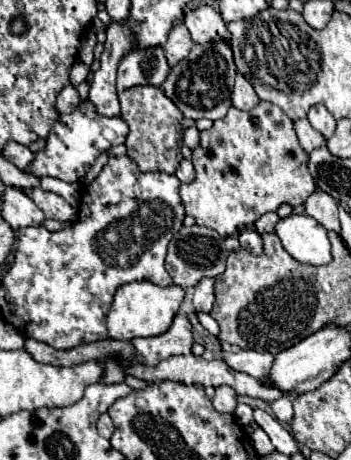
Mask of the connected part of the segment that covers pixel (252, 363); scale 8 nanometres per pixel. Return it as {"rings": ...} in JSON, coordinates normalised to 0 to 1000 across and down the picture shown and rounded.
{"rings":[[[627,746],[627,780],[667,807],[701,811],[712,820],[746,824],[764,815],[775,798],[775,772],[769,767],[735,767],[735,763],[644,763],[644,754]]]}

